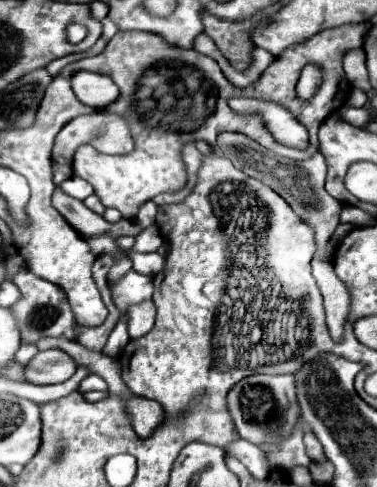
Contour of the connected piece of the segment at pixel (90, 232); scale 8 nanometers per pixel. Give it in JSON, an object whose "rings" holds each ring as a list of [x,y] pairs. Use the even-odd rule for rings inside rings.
{"rings":[[[60,189],[52,195],[54,209],[88,241],[96,255],[118,253],[116,237],[120,235],[138,235],[142,225],[136,219],[122,219],[118,223],[108,223],[102,215],[88,209],[82,201],[62,193]]]}

